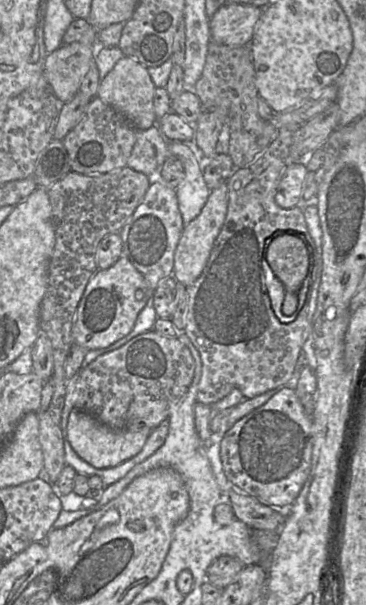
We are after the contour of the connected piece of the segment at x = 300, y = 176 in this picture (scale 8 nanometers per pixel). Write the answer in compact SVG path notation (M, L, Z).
M295 162L287 167L275 195L276 203L284 208L297 207L304 191L308 170L303 163Z

